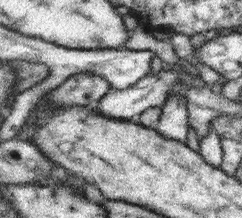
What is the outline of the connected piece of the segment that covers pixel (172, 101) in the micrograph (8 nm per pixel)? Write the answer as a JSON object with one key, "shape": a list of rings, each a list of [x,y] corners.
{"shape":[[[170,95],[161,109],[162,113],[154,128],[169,139],[187,141],[191,128],[188,99],[184,95]]]}

